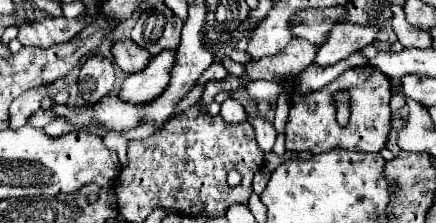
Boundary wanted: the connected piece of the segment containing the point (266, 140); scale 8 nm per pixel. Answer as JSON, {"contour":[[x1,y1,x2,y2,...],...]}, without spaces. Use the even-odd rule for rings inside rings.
{"contour":[[255,115,255,117,247,117,247,121,253,125,253,129,257,131,257,143,259,147,269,153,273,149,273,143,275,143,275,137,277,137,277,131,273,127,273,123,265,121,261,115]]}

